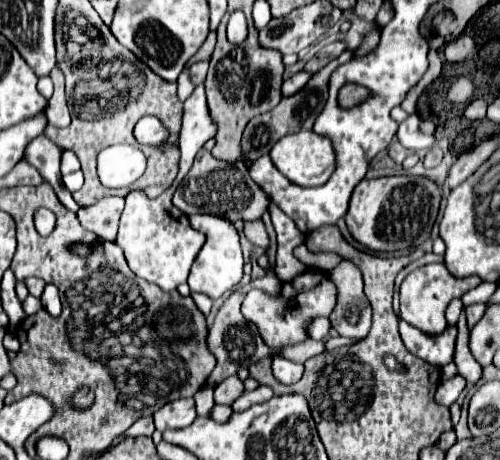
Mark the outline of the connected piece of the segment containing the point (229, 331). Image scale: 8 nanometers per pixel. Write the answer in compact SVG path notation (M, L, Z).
M263 253L263 265L261 265L261 267L265 269L265 277L263 277L263 279L253 279L249 285L239 287L239 289L221 305L221 309L219 309L219 313L217 313L215 321L213 321L213 325L211 325L211 329L209 329L209 349L211 349L211 353L217 357L217 367L213 369L213 375L211 375L211 387L217 387L217 385L219 385L223 379L227 379L229 375L237 375L239 369L247 369L247 367L251 367L253 363L257 363L259 359L265 357L265 343L263 343L261 335L257 333L257 327L255 327L253 323L245 321L243 315L241 315L241 303L243 303L243 299L245 299L245 295L247 295L249 289L259 287L259 289L263 289L263 291L267 291L267 293L277 293L277 277L275 277L273 271L269 269L269 261L267 261L267 255L265 255L265 253Z

